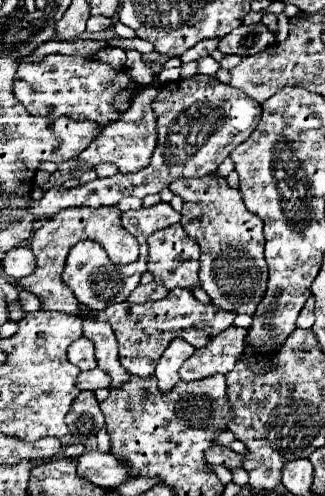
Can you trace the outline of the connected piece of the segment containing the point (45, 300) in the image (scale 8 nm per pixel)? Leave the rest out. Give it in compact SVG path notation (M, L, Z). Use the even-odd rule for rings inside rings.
M102 206L102 208L78 207L66 208L64 212L58 212L56 216L52 216L50 220L46 220L46 224L42 228L38 228L30 240L30 248L36 256L36 270L26 276L20 278L16 284L22 286L24 290L32 292L34 296L40 298L42 308L44 310L56 310L56 312L64 312L64 314L76 314L80 310L80 306L76 304L76 298L72 296L72 292L68 292L68 288L64 288L64 282L60 280L60 272L64 268L64 260L70 252L70 248L80 242L80 240L94 240L100 246L106 248L110 260L114 264L130 264L138 258L138 244L136 238L126 232L122 228L120 222L120 210L116 206Z

